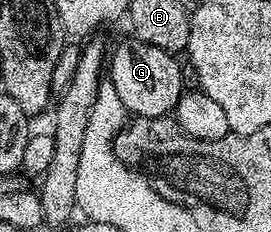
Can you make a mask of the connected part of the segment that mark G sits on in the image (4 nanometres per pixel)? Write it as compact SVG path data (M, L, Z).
M128 39L117 50L112 50L111 60L107 65L108 80L113 82L121 104L130 114L139 117L164 117L172 114L183 94L181 76L179 75L179 60L174 54L163 51L159 47L151 47L136 39Z

